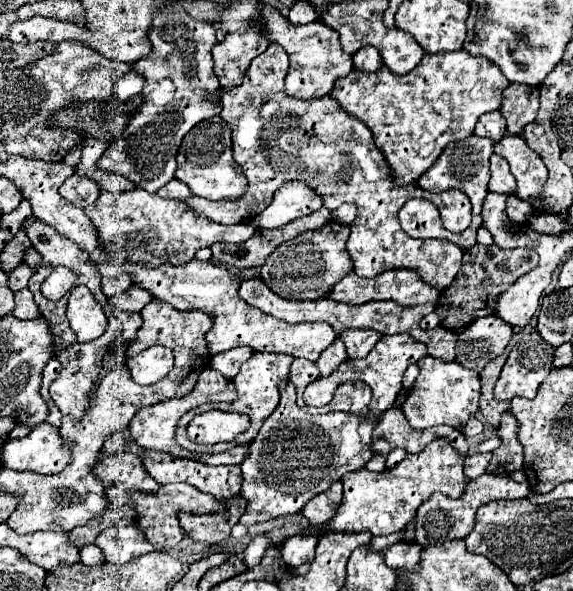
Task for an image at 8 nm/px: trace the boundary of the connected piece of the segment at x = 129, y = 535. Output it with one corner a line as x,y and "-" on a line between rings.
138,525
110,527
96,537
96,545
102,549
104,559
114,565
124,565
134,557
156,551
156,545
146,541

